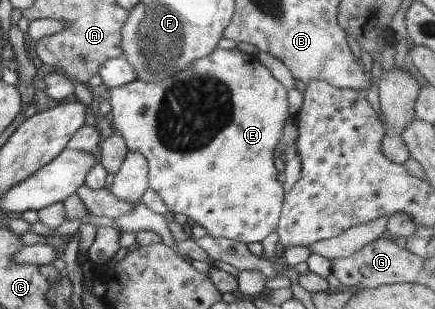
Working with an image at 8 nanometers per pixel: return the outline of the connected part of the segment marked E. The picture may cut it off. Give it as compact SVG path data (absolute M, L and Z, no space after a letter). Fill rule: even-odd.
M217 47L209 56L193 60L186 70L176 72L169 78L158 82L143 82L135 79L123 86L111 88L108 100L111 104L111 111L108 117L113 129L117 130L119 135L125 139L128 150L146 156L149 165L149 186L161 197L170 214L185 214L205 228L207 235L215 238L230 238L245 243L255 256L264 257L261 241L267 238L271 232L276 231L284 201L284 191L282 184L277 181L278 170L273 164L273 154L282 138L285 122L288 117L291 117L288 111L287 92L288 90L273 77L269 69L259 63L257 56L243 53L239 49Z

